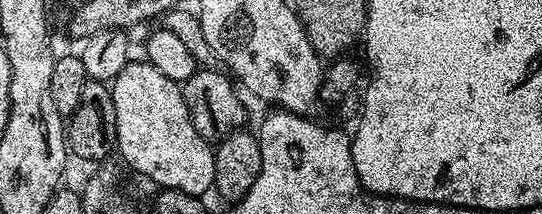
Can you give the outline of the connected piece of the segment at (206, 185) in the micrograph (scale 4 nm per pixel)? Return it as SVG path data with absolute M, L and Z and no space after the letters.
M131 61L111 81L117 126L116 150L158 188L179 189L198 197L212 192L215 181L215 151L210 140L195 129L187 113L182 84L171 81L148 61Z

